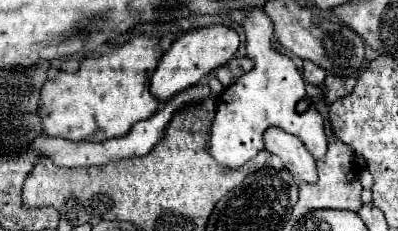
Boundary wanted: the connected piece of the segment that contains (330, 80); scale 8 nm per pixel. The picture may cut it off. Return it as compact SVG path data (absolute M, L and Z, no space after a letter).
M327 76L325 78L325 88L323 88L323 100L327 104L333 104L339 98L345 98L351 94L355 86L355 78L353 80L337 80L337 76Z

